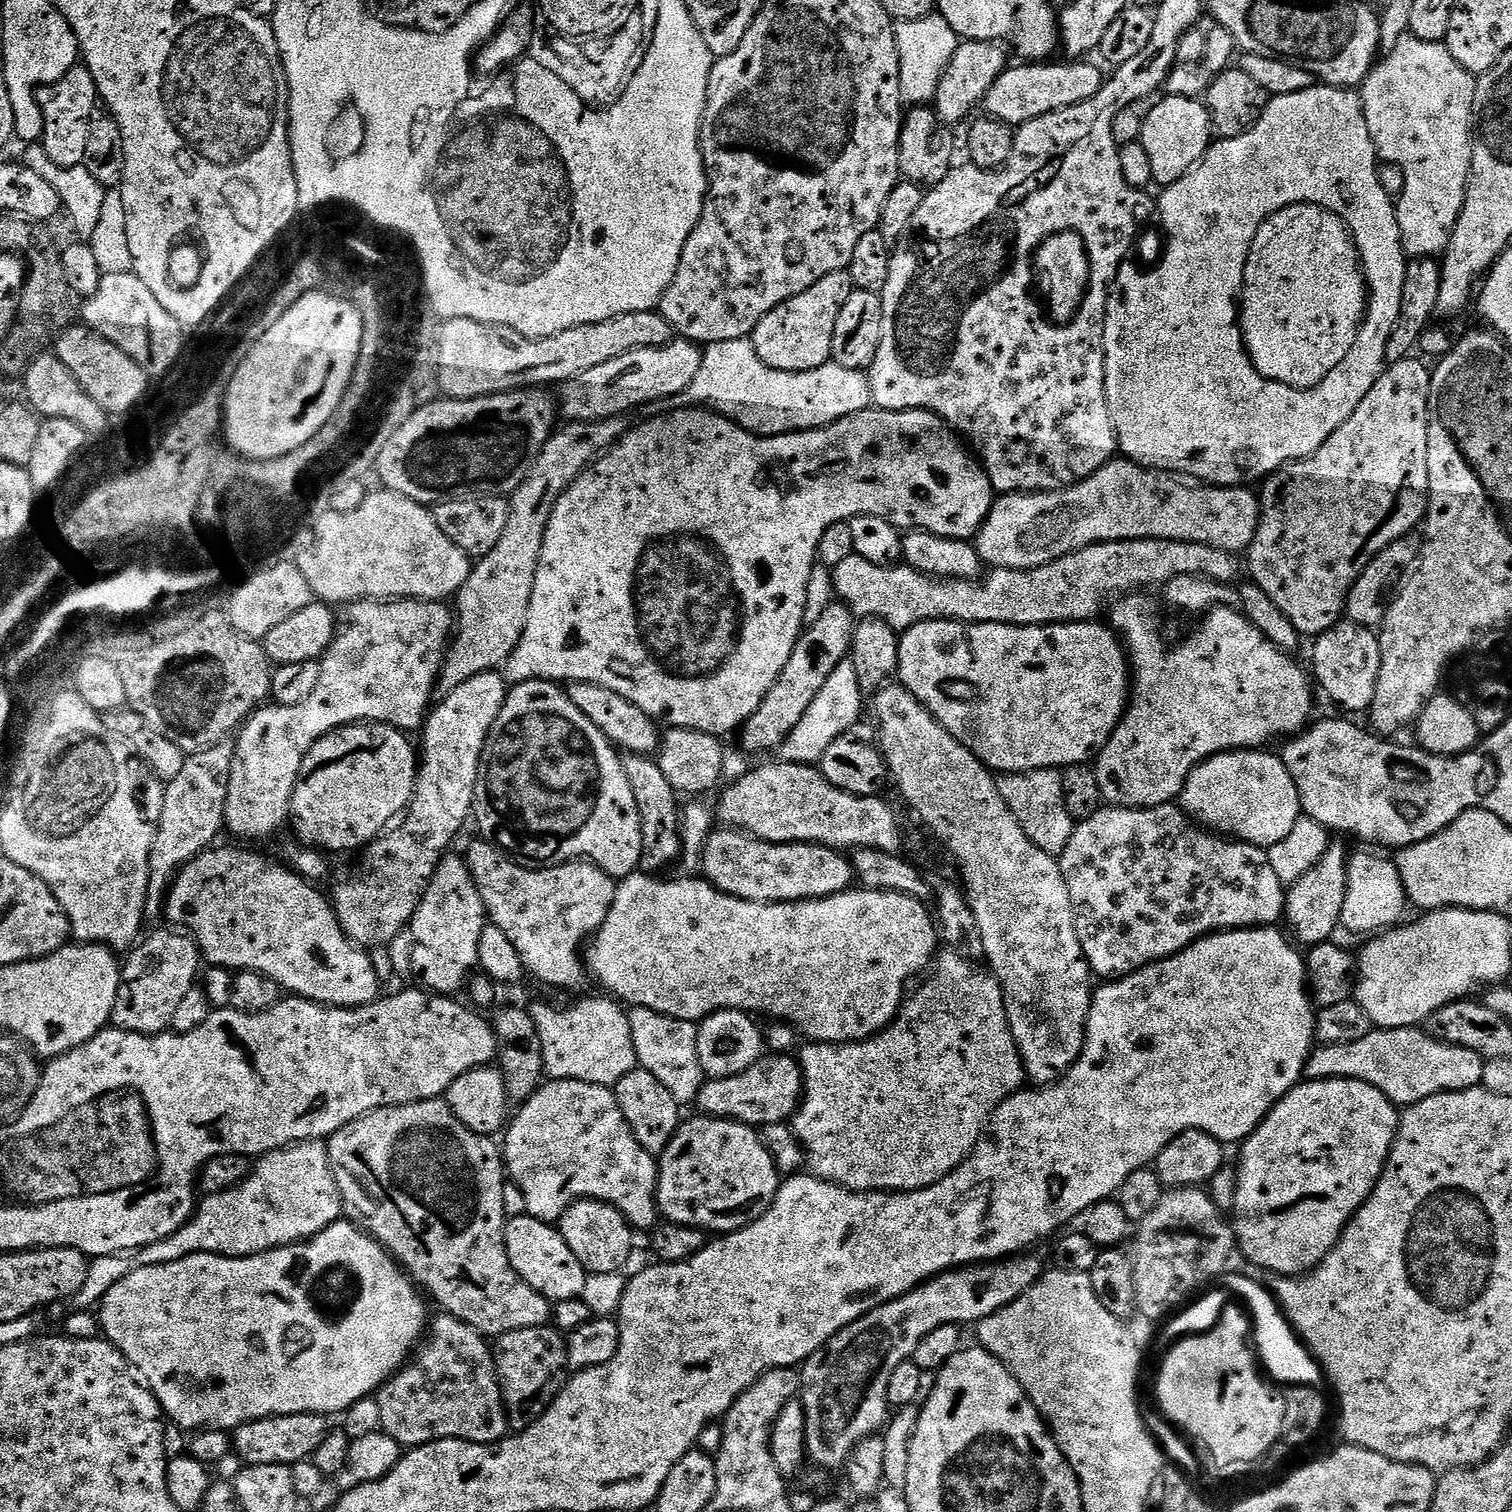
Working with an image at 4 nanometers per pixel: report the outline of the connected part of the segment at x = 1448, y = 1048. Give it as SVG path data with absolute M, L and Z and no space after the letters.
M1423 1027L1376 1028L1358 1042L1320 1044L1304 1067L1304 1080L1361 1080L1372 1084L1391 1104L1417 1104L1439 1092L1470 1090L1482 1085L1484 1057L1431 1036Z

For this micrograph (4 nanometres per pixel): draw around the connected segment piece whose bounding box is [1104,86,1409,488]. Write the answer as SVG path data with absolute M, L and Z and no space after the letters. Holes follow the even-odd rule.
M1317 86L1307 88L1298 94L1286 94L1285 96L1274 96L1269 99L1264 113L1260 119L1252 125L1248 131L1241 136L1230 136L1220 138L1209 147L1204 159L1196 167L1189 170L1181 180L1167 185L1164 192L1158 196L1158 220L1162 225L1162 231L1166 237L1166 247L1162 266L1152 276L1128 276L1121 271L1118 279L1124 284L1124 292L1128 292L1128 301L1124 303L1124 312L1118 318L1106 318L1104 323L1104 357L1106 358L1106 394L1108 405L1112 411L1112 421L1116 427L1116 439L1118 448L1127 459L1136 461L1143 468L1150 468L1158 472L1169 474L1183 474L1185 477L1197 476L1197 481L1208 486L1219 486L1221 488L1234 488L1237 486L1252 486L1254 482L1263 482L1272 473L1283 468L1285 464L1292 464L1295 460L1304 460L1354 410L1358 410L1358 402L1370 394L1370 386L1378 382L1386 367L1386 346L1390 342L1390 334L1398 322L1398 314L1402 306L1402 286L1406 286L1406 266L1409 257L1402 246L1402 234L1396 217L1396 205L1393 197L1382 190L1382 182L1378 178L1378 157L1376 147L1370 138L1370 130L1366 126L1364 117L1364 103L1360 100L1359 91L1346 88L1334 88L1331 86ZM1292 204L1318 204L1321 208L1330 210L1339 216L1348 226L1352 233L1352 241L1356 243L1356 250L1360 254L1360 263L1364 269L1364 282L1368 285L1368 311L1364 313L1364 322L1360 326L1360 333L1350 346L1350 354L1346 354L1334 370L1326 376L1317 388L1291 388L1282 382L1274 382L1266 379L1252 364L1248 356L1248 348L1244 345L1244 335L1240 333L1240 309L1238 301L1240 293L1244 291L1244 271L1248 255L1252 249L1254 238L1266 222L1266 218L1273 216L1278 210L1288 208Z

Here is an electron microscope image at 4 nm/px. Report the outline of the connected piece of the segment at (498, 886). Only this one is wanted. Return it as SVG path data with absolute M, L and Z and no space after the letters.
M476 838L469 846L466 859L468 869L482 894L487 919L510 938L525 969L531 975L533 972L544 984L553 984L556 988L578 987L586 977L582 945L595 937L602 922L606 922L606 914L610 914L610 906L614 902L617 881L591 862L569 862L559 864L556 868L525 866L483 838Z

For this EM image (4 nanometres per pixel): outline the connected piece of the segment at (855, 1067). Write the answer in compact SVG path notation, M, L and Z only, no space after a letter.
M941 951L930 975L923 981L925 984L913 996L911 993L905 999L896 1019L877 1036L871 1036L869 1040L857 1040L855 1044L808 1042L805 1043L804 1049L799 1049L800 1069L804 1071L804 1094L800 1098L800 1107L796 1109L796 1115L790 1123L796 1137L804 1145L807 1167L821 1180L840 1184L852 1192L913 1192L919 1188L934 1186L942 1178L949 1176L975 1150L976 1143L984 1135L988 1121L992 1119L992 1113L997 1106L1025 1087L1024 1063L1014 1042L1014 1034L1006 1014L1004 991L991 971L987 967L980 967L984 966L975 960L968 960L960 952Z

